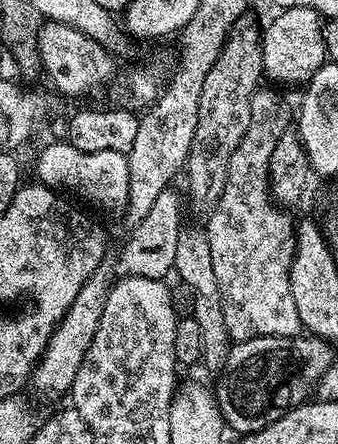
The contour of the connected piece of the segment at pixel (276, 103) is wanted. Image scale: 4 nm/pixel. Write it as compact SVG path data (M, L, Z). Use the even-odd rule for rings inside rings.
M273 87L265 88L258 88L251 99L251 123L247 127L247 135L239 139L239 147L235 147L235 155L231 155L223 195L219 195L217 204L207 217L211 263L215 266L215 283L219 283L219 295L223 303L223 323L227 323L227 331L234 342L256 337L296 337L302 332L289 278L295 244L295 221L285 214L288 212L274 204L269 191L271 153L275 151L275 143L290 128L291 117L290 114L289 117L285 114L285 105L276 93L278 90Z

